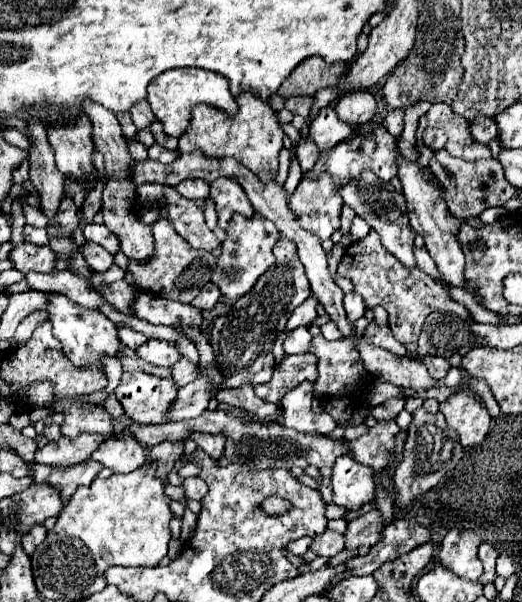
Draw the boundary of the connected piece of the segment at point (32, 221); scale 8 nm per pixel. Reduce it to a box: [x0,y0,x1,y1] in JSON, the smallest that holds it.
[24,205,48,227]

